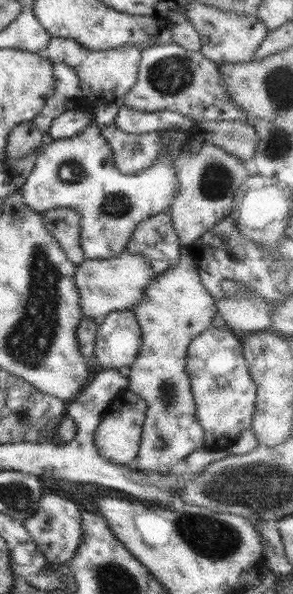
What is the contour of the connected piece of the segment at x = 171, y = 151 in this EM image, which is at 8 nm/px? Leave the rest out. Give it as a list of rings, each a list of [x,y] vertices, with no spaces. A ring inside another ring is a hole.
[[[87,125],[81,133],[51,140],[37,157],[33,171],[20,190],[25,205],[42,213],[55,208],[75,209],[81,215],[80,245],[87,260],[111,259],[126,251],[131,234],[141,221],[171,209],[177,196],[177,175],[173,162],[194,131],[163,129],[166,143],[157,161],[139,173],[121,173],[113,163],[113,150],[97,125]]]

